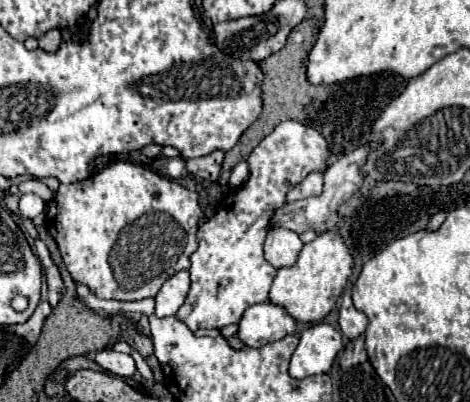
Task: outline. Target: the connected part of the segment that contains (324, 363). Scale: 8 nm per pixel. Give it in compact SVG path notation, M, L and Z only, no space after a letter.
M327 322L307 328L301 338L299 346L291 356L289 376L291 378L307 378L315 374L325 374L333 366L337 352L343 348L341 334Z

